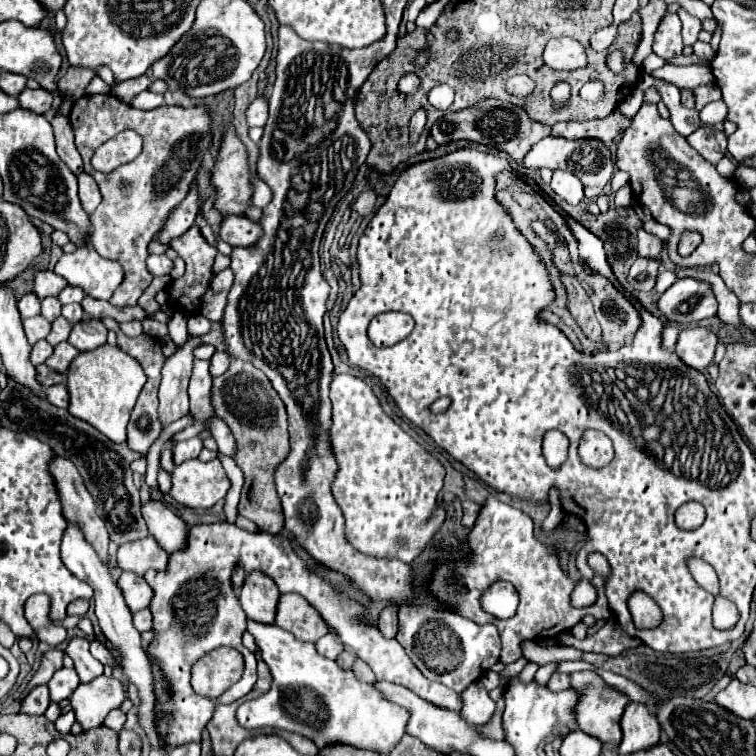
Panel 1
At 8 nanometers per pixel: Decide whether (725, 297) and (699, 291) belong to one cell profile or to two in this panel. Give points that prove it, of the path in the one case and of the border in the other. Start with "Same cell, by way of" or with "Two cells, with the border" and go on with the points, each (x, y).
Two cells, with the border (678, 278), (692, 276), (701, 279), (702, 281), (708, 282), (712, 286), (713, 292), (715, 293), (718, 302), (717, 315)

